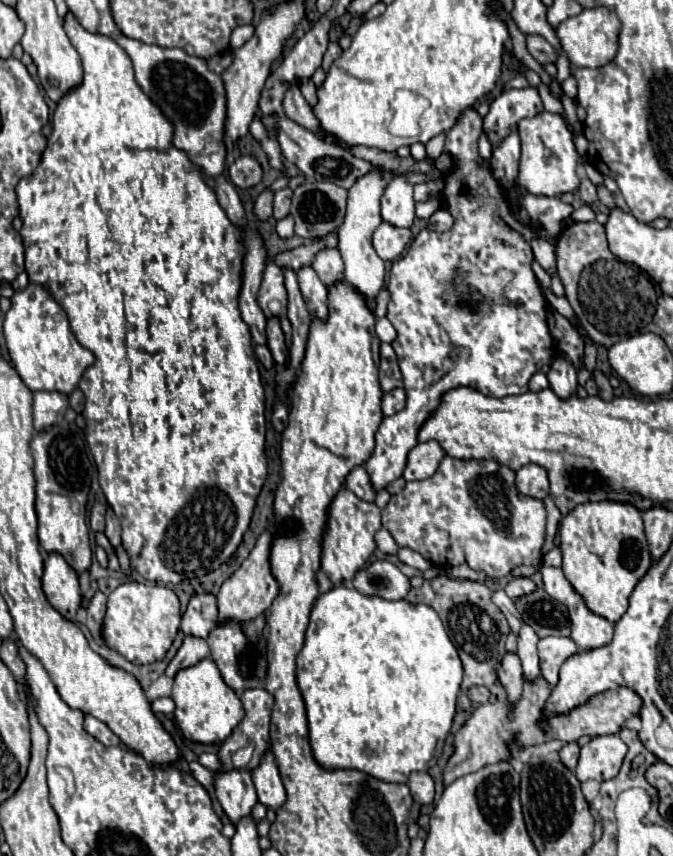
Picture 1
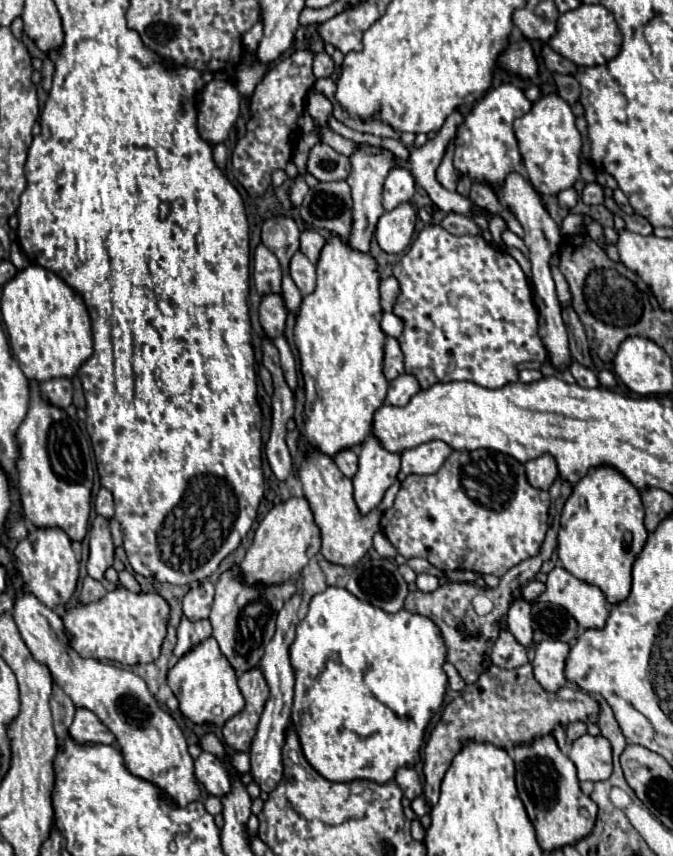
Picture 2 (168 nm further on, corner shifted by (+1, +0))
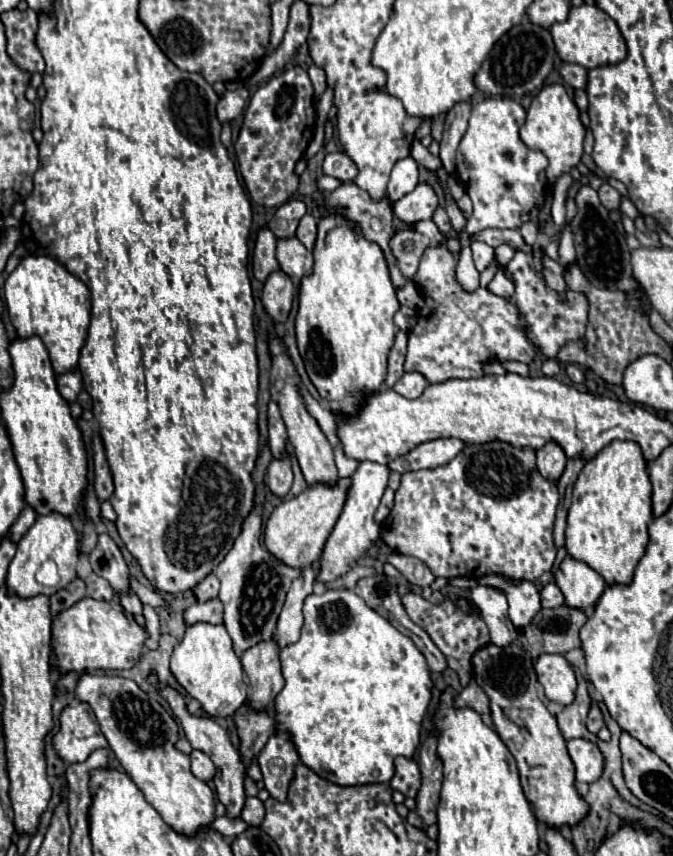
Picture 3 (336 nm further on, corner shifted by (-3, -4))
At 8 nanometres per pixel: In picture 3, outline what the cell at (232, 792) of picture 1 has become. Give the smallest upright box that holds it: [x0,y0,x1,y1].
[189,751,217,783]

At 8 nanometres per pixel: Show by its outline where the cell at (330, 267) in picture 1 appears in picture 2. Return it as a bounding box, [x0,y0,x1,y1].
[299,229,325,263]

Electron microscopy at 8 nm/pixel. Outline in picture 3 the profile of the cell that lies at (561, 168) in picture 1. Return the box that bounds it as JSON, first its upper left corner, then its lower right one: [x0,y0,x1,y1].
[519,85,585,185]

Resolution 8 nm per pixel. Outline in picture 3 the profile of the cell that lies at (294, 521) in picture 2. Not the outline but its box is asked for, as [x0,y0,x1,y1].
[265,479,349,569]

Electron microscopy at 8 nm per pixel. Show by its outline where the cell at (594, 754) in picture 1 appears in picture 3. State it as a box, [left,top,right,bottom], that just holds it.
[567,739,605,783]

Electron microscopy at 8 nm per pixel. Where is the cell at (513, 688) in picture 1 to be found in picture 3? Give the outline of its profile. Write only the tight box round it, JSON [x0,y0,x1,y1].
[469,587,519,647]

